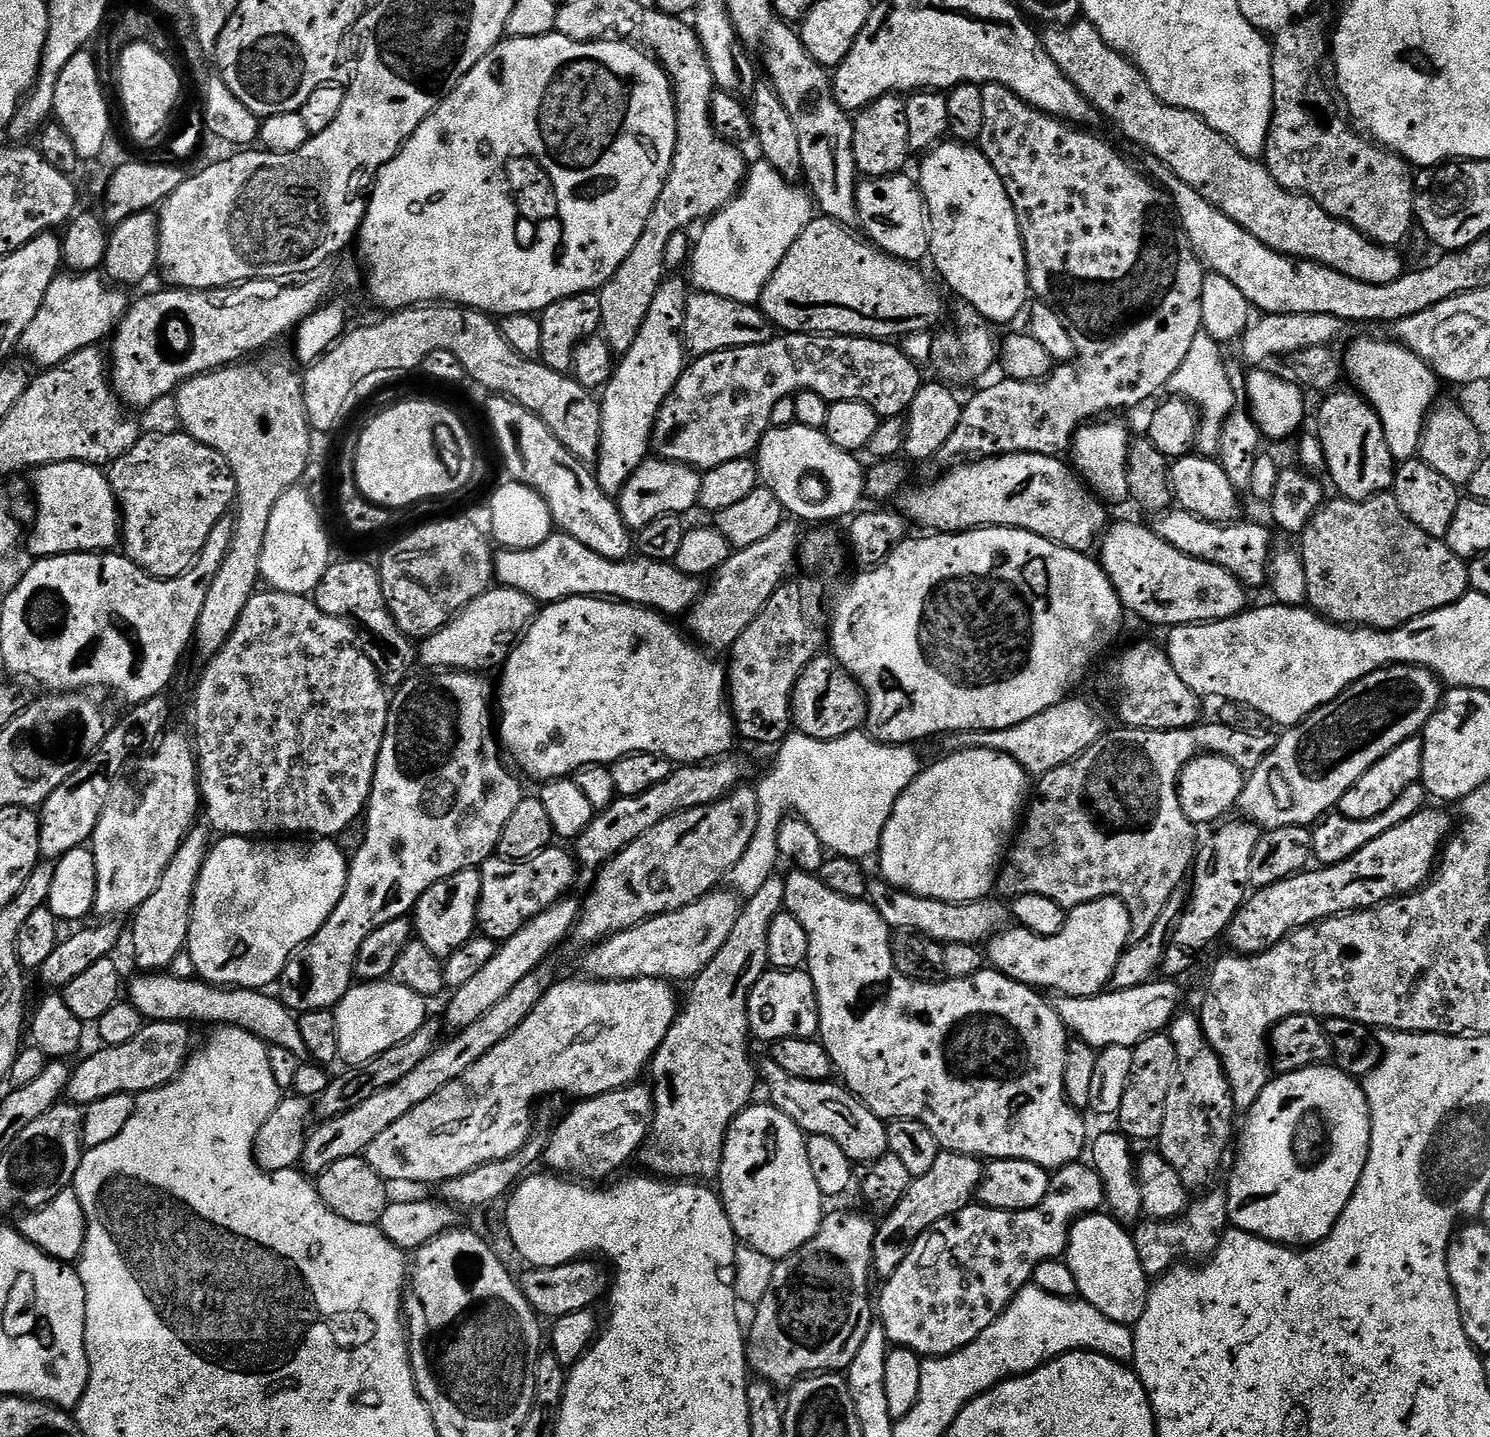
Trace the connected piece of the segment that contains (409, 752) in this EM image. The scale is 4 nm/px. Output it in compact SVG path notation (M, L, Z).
M436 670L431 674L424 675L428 676L416 674L405 680L395 689L396 696L394 692L391 697L386 734L382 738L382 750L378 754L378 766L372 783L372 796L368 800L366 819L363 821L363 824L365 823L364 841L361 842L356 856L354 852L351 857L346 894L342 894L342 902L338 902L338 906L334 906L334 914L330 914L330 918L321 926L318 934L314 934L301 948L296 949L296 955L288 959L288 964L280 975L278 981L280 1001L297 1014L310 1010L322 1010L323 1008L335 1009L341 998L354 987L358 950L362 950L362 942L366 942L366 938L371 932L378 930L378 926L382 926L386 922L407 917L415 909L418 898L422 898L422 894L426 894L426 890L430 890L430 886L434 886L467 868L480 868L484 861L491 860L500 847L502 830L510 819L510 814L514 814L518 802L523 800L526 795L525 789L520 789L521 777L519 775L516 777L500 761L500 756L502 757L501 745L498 743L493 729L492 732L488 729L488 684L483 680L485 677L467 670Z

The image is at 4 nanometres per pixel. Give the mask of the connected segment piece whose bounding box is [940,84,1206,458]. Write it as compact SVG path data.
M985 84L982 87L983 121L978 139L978 147L984 157L994 166L998 178L1002 178L1002 186L1006 186L1006 194L1016 211L1018 226L1024 243L1026 266L1028 267L1028 286L1031 295L1039 303L1048 304L1064 320L1068 327L1070 338L1076 347L1076 355L1067 362L1060 362L1043 380L1009 380L1000 378L997 384L984 388L972 401L965 403L960 410L960 421L954 429L954 434L942 446L940 456L960 456L964 458L983 458L985 456L1004 456L1008 452L1029 452L1030 454L1046 454L1047 456L1063 457L1072 447L1072 439L1076 431L1085 424L1095 421L1103 412L1112 412L1115 408L1124 408L1127 404L1136 404L1139 400L1148 400L1151 396L1159 397L1167 389L1170 378L1174 378L1178 366L1186 362L1186 354L1190 354L1190 346L1194 338L1204 328L1202 322L1202 282L1206 269L1194 254L1190 242L1183 229L1180 219L1176 216L1176 206L1172 197L1148 175L1147 171L1135 168L1118 149L1107 144L1100 136L1095 136L1092 130L1057 120L1030 106L1018 94L1014 94L1001 84Z

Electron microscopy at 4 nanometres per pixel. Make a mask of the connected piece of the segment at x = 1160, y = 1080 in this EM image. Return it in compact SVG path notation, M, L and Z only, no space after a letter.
M1156 1032L1153 1036L1146 1037L1132 1049L1130 1082L1126 1086L1126 1095L1122 1098L1122 1106L1118 1113L1119 1131L1123 1132L1129 1140L1159 1141L1162 1122L1166 1122L1166 1098L1170 1094L1175 1073L1174 1042L1164 1032Z

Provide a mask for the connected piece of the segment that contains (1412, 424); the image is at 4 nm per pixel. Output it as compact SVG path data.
M1364 336L1356 340L1342 356L1342 368L1353 380L1355 391L1366 394L1366 399L1376 413L1386 434L1393 458L1398 462L1413 459L1420 451L1420 439L1424 437L1425 423L1433 411L1432 403L1442 387L1432 367L1418 354L1411 352L1395 339L1375 340Z

